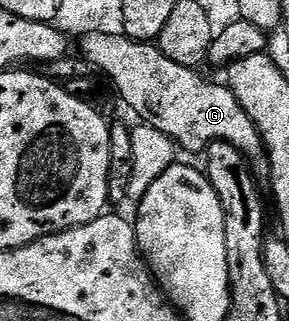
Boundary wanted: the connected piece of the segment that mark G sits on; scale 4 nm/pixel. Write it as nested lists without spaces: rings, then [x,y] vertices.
[[[101,32],[87,34],[79,39],[80,50],[84,58],[100,74],[105,74],[112,81],[114,89],[120,93],[120,98],[140,117],[139,121],[145,126],[158,128],[168,138],[176,143],[181,151],[188,154],[203,155],[212,142],[230,144],[239,154],[248,159],[252,167],[252,177],[257,183],[264,184],[271,179],[272,166],[264,149],[264,141],[250,116],[246,116],[246,108],[234,96],[227,85],[219,86],[216,82],[207,82],[193,67],[174,64],[170,56],[166,56],[159,45],[146,42],[136,42],[133,38],[120,35],[102,35]]]

